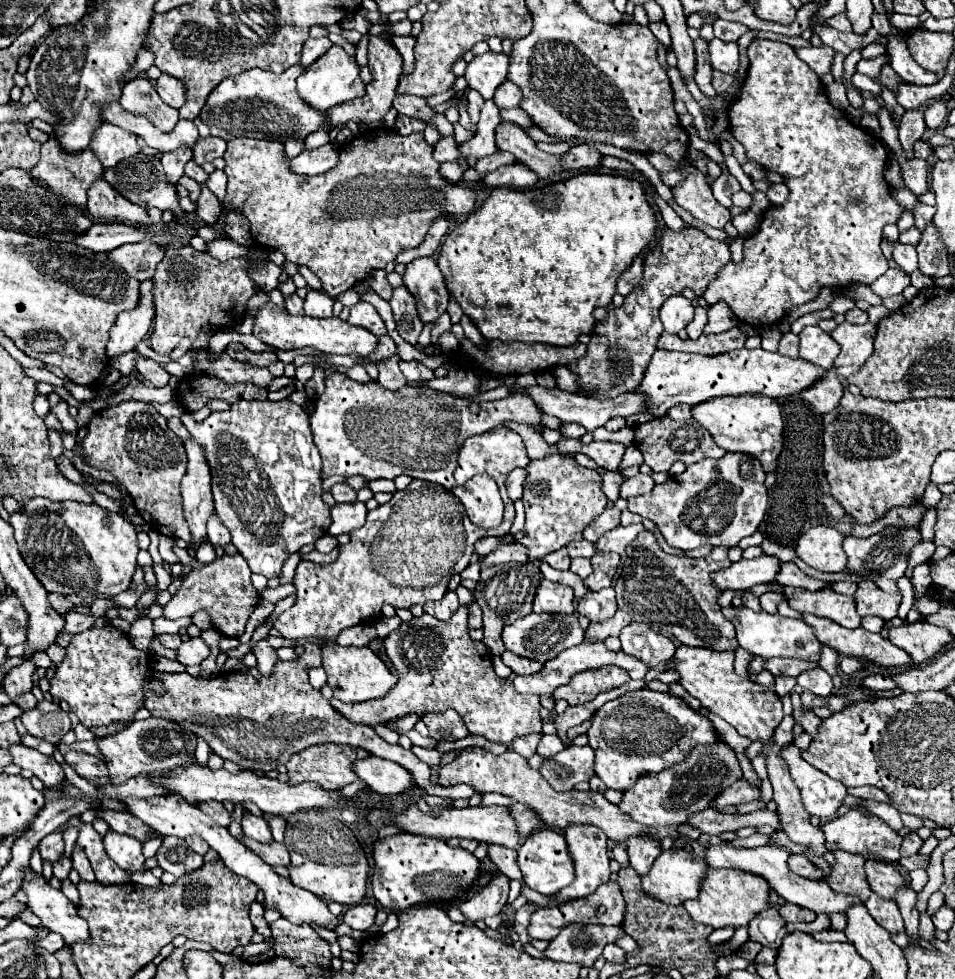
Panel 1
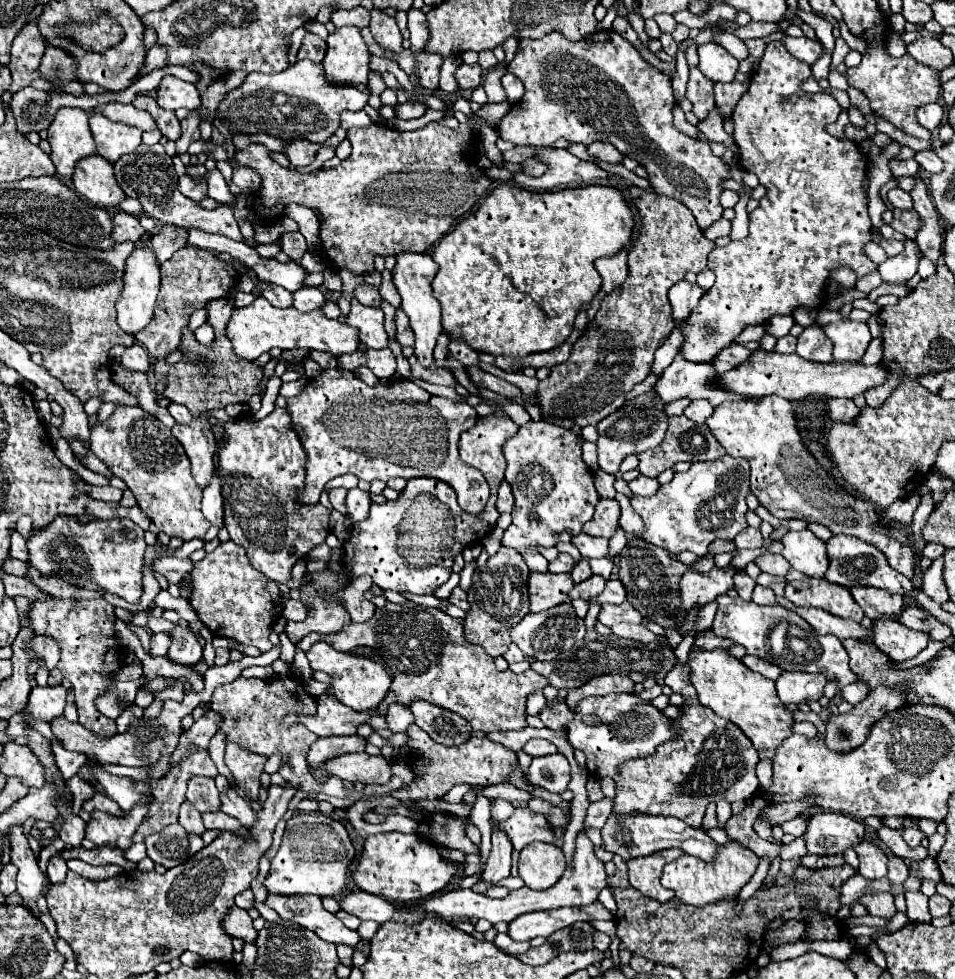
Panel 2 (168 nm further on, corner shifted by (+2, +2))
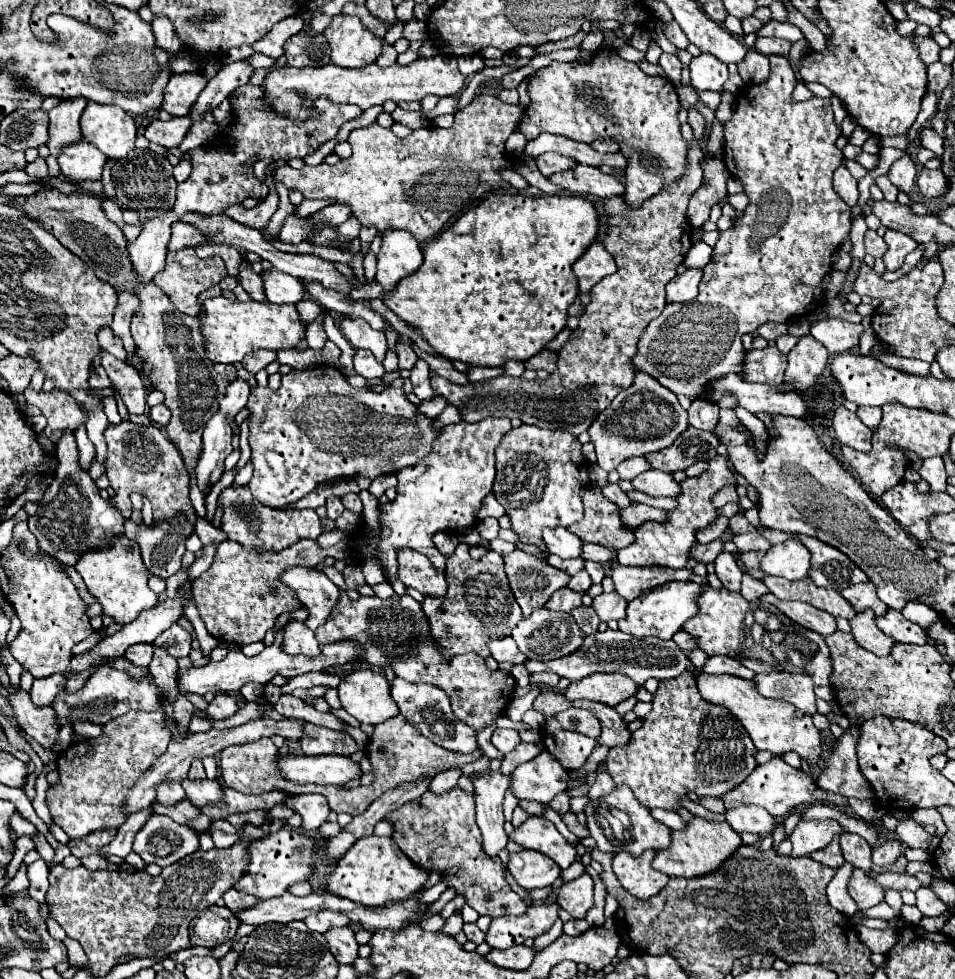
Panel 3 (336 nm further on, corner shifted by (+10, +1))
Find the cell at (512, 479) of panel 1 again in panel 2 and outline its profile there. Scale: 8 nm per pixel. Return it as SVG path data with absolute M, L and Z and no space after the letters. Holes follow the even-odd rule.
M503 480L501 486L499 486L499 498L497 498L497 510L499 510L499 514L511 512L513 502L515 502L515 500L513 500L513 494L511 494L511 486Z

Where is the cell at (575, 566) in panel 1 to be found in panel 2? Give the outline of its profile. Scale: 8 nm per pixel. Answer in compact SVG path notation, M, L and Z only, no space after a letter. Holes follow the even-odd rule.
M581 560L581 562L573 568L571 576L573 576L573 582L575 582L575 584L579 584L579 582L583 582L583 580L591 578L591 576L593 576L593 572L591 572L589 562L587 562L587 560Z

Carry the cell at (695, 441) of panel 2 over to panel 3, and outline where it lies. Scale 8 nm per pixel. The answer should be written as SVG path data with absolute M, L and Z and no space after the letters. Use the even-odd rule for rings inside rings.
M689 427L673 441L671 447L657 453L649 453L645 455L645 459L651 465L651 469L671 473L671 471L683 471L693 463L713 459L717 455L717 447L719 441L715 433Z

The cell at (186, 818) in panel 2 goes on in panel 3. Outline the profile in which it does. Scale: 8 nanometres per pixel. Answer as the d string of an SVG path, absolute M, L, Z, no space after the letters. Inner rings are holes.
M179 781L163 783L161 787L157 787L157 801L163 803L165 807L173 807L175 803L179 803L183 799L185 799L185 791Z

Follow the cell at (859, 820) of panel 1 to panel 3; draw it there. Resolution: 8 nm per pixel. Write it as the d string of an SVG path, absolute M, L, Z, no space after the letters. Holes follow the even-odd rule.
M835 819L825 821L799 821L789 841L793 843L793 857L805 857L813 851L825 849L835 835L843 835L845 829Z

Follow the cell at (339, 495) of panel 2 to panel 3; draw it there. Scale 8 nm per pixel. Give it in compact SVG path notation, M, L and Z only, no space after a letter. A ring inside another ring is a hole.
M335 495L327 499L325 507L327 507L327 517L329 517L329 519L337 519L337 517L345 511L345 507L343 507L341 499L339 499L339 497L335 497Z

